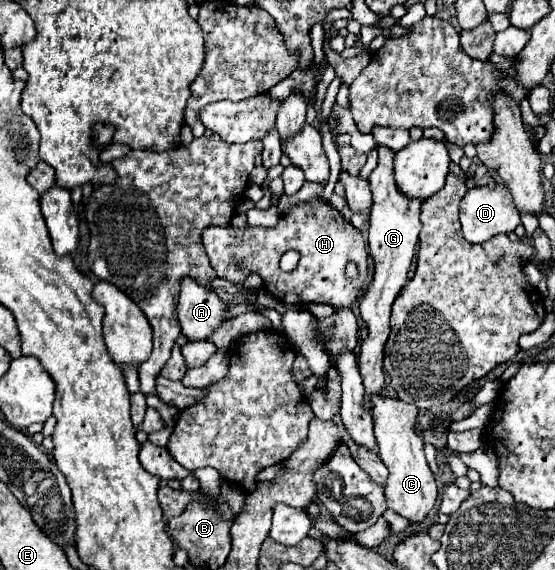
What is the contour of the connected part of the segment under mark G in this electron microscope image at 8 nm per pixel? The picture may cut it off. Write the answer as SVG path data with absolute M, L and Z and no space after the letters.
M378 146L378 166L370 174L370 190L374 196L374 204L370 210L370 230L368 230L368 246L370 254L374 258L374 280L370 282L366 294L360 300L360 314L362 320L368 326L368 338L360 346L360 374L364 378L364 390L366 390L366 404L370 402L370 394L378 394L384 384L384 374L382 374L382 358L384 358L384 344L390 334L390 310L400 294L402 286L406 284L406 274L410 270L412 258L416 254L416 244L420 236L420 208L422 200L412 200L410 196L404 196L404 192L398 192L396 180L392 176L392 164L396 152L388 146Z

